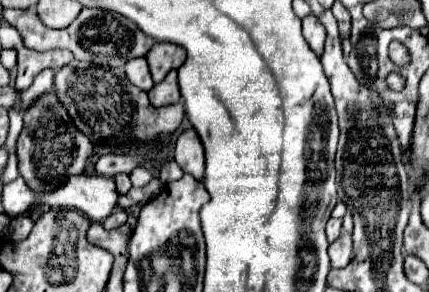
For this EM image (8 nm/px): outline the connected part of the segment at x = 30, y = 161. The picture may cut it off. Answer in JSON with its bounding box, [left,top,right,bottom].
[16,92,92,192]

